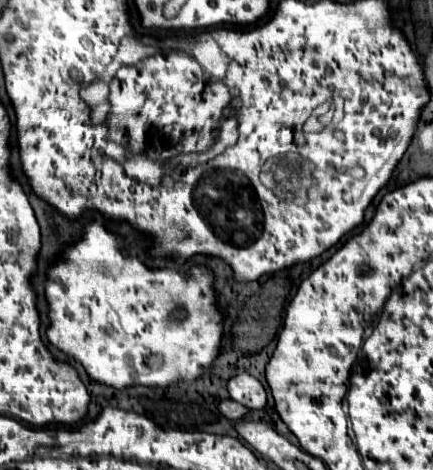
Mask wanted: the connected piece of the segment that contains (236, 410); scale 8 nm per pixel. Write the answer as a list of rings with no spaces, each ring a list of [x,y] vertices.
[[[222,400],[220,406],[218,406],[218,410],[228,420],[240,420],[240,418],[244,418],[248,414],[248,408],[244,408],[242,404],[238,404],[234,400]]]

